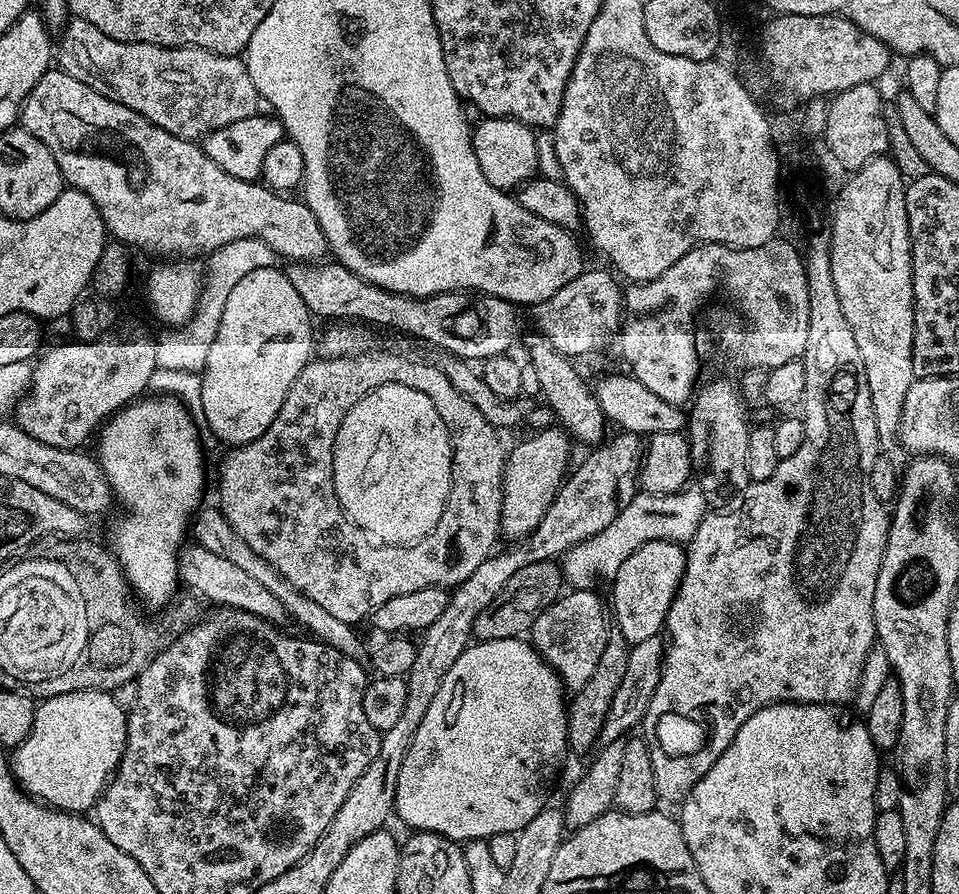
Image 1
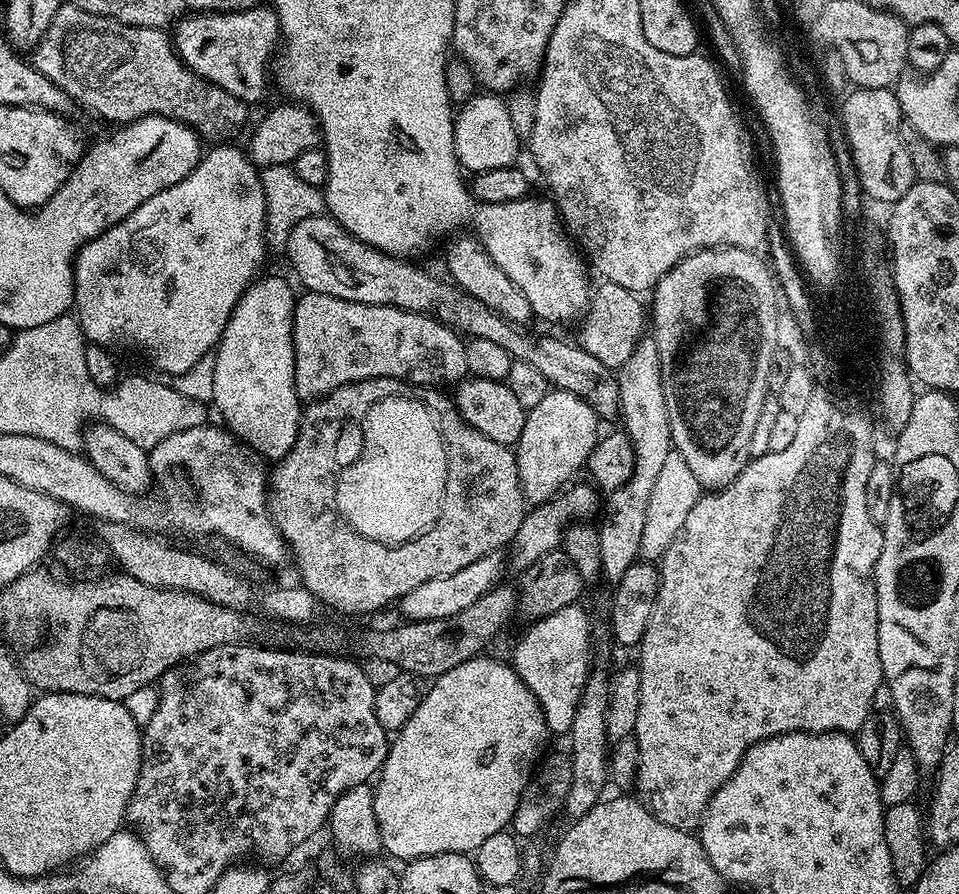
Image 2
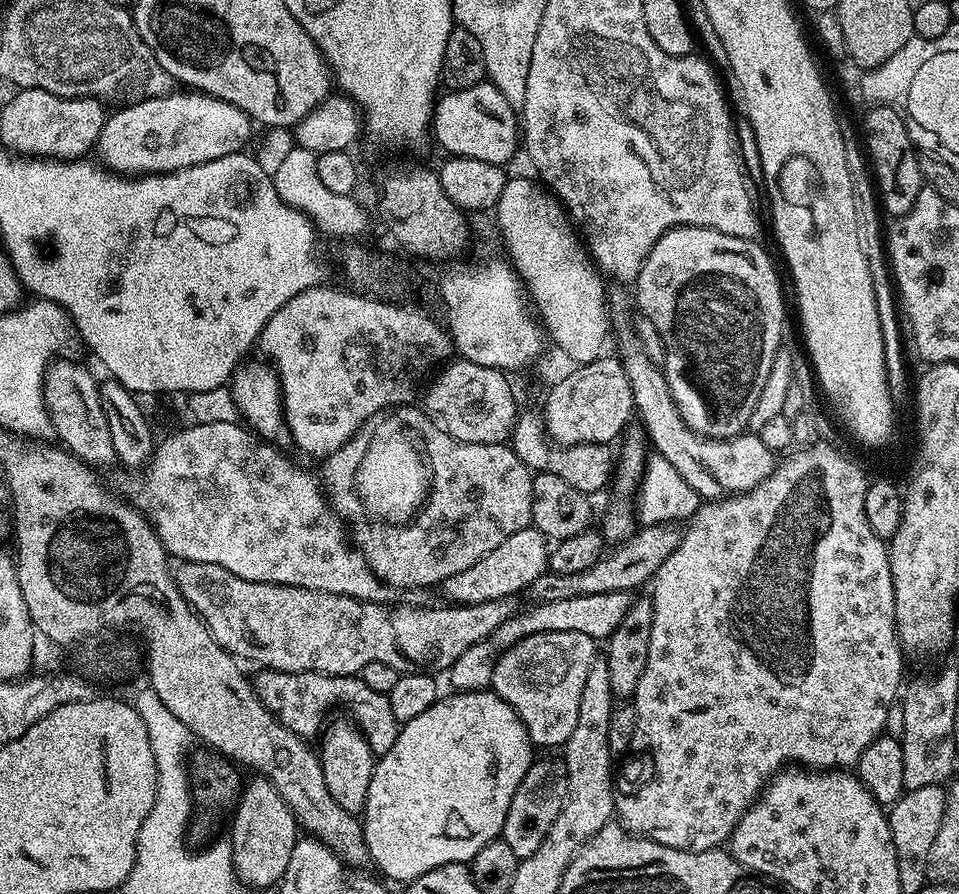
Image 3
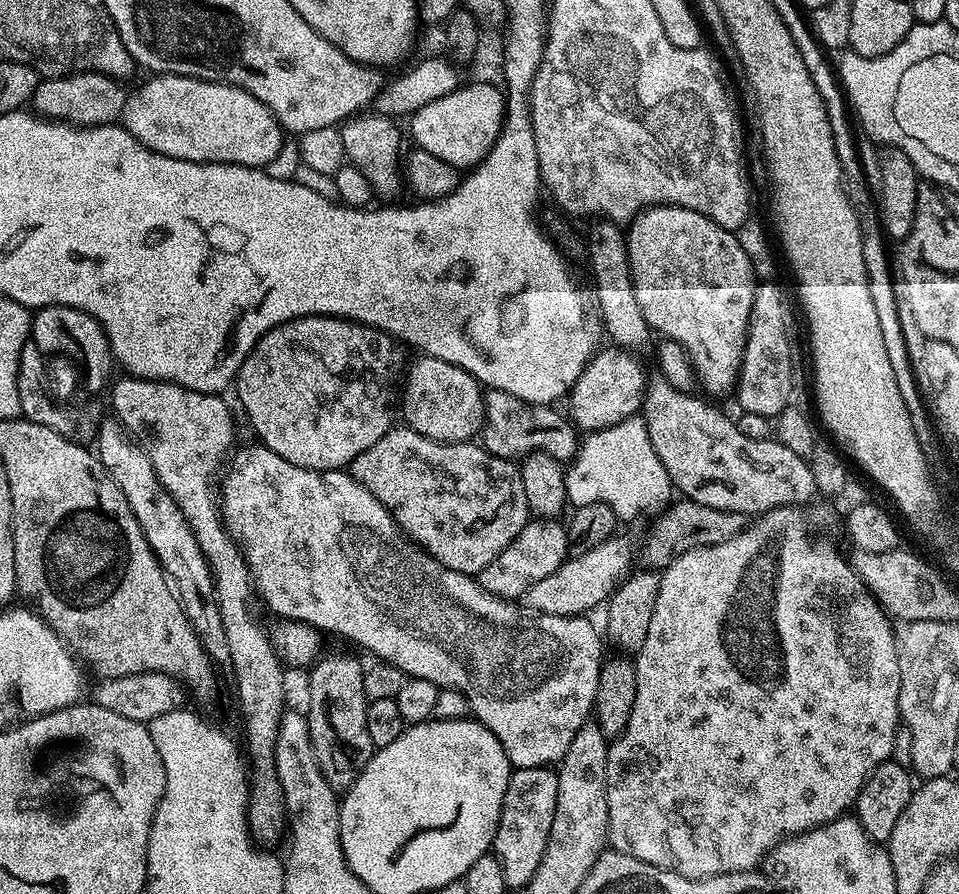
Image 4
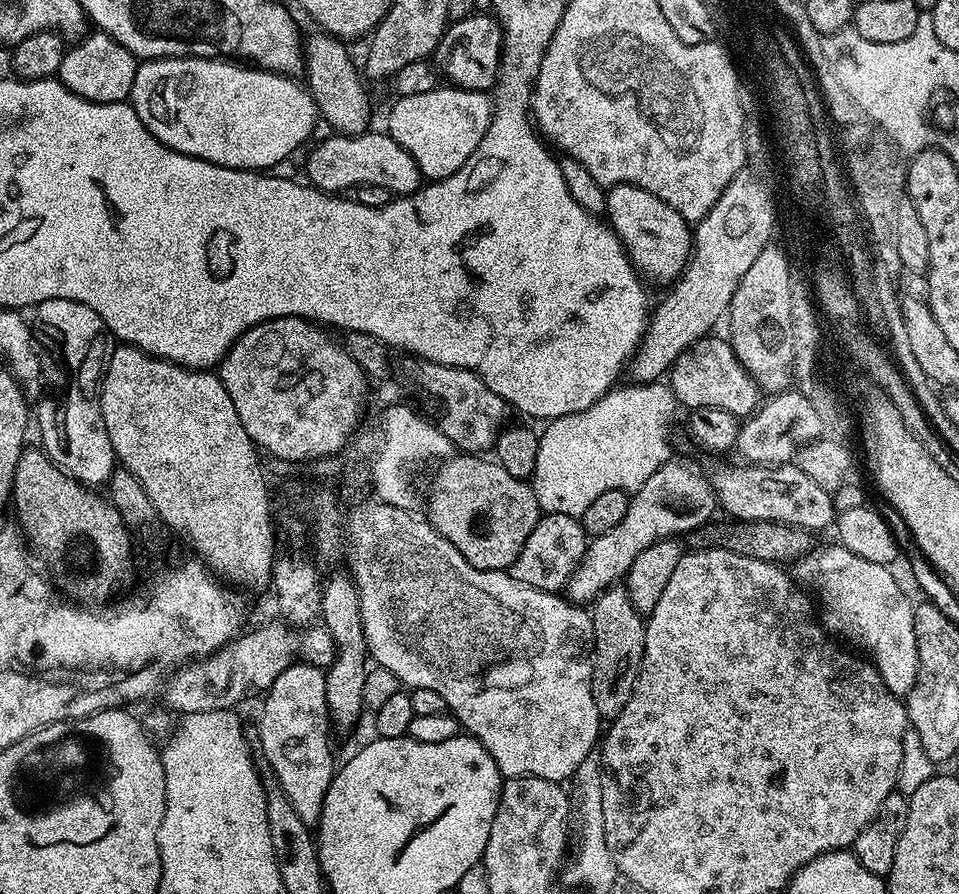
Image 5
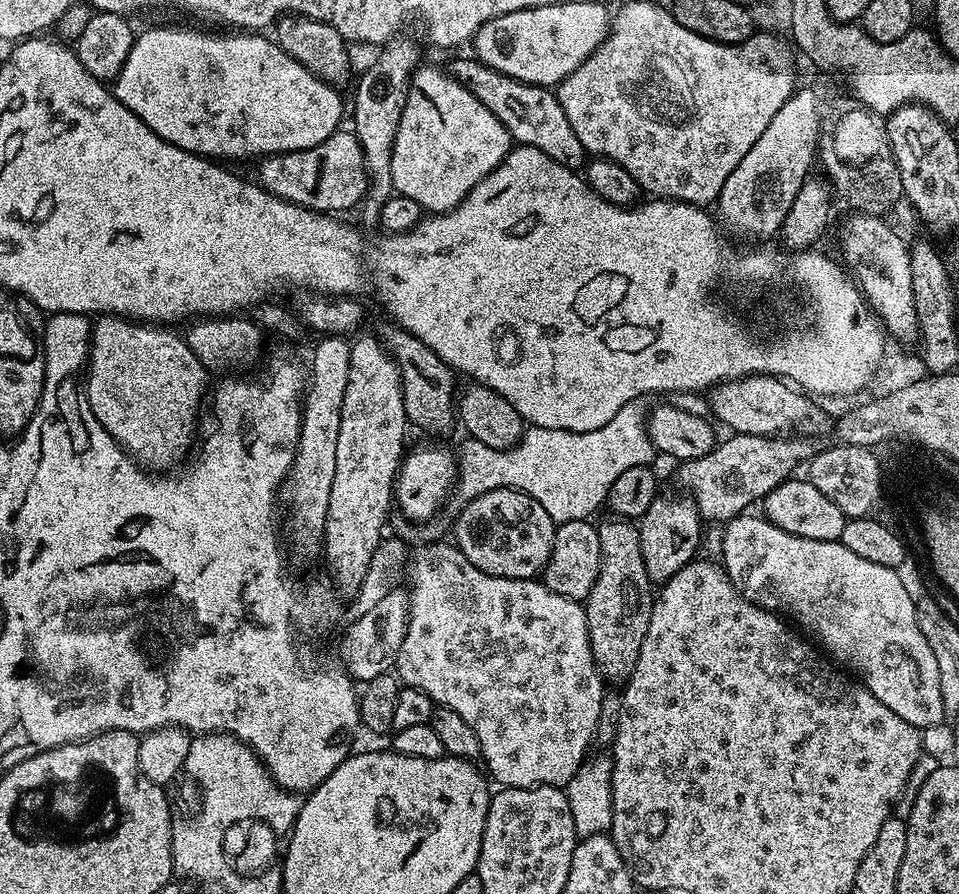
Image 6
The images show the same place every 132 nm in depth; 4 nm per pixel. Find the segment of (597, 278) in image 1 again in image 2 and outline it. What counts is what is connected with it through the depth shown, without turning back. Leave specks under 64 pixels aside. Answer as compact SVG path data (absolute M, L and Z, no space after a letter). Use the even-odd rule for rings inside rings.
M603 281L597 288L595 287L594 295L589 299L589 305L583 315L584 322L580 330L580 337L578 342L582 348L588 353L598 358L603 365L610 369L618 370L625 364L627 358L630 358L630 354L637 346L637 342L642 339L644 332L643 328L646 328L646 308L644 308L640 302L641 297L632 291L626 290L625 287L618 286L617 283L610 283Z

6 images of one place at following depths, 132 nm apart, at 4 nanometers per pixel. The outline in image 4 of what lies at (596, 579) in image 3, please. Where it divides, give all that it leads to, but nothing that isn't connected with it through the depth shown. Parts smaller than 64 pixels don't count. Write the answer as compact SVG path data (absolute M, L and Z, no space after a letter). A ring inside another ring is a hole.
M680 498L668 504L656 517L657 520L653 522L652 529L644 540L644 560L648 563L645 565L652 570L669 568L675 560L682 558L682 554L695 548L726 542L746 527L745 513L714 510L714 506L702 506L702 502L687 498Z

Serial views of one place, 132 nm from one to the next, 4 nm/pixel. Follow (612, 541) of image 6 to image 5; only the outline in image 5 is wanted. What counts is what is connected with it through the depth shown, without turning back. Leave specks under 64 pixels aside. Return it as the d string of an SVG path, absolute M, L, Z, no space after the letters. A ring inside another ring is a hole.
M624 586L607 588L590 605L592 613L592 693L601 721L611 722L630 702L644 653L645 617L630 602Z

